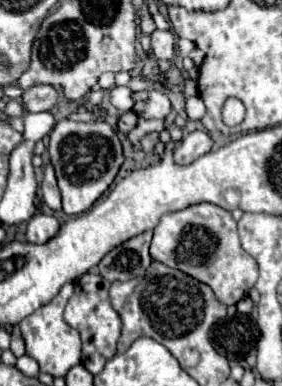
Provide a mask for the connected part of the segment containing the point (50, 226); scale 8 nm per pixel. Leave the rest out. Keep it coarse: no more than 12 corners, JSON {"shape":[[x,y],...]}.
{"shape":[[36,214],[28,224],[28,242],[44,244],[60,230],[50,214]]}

